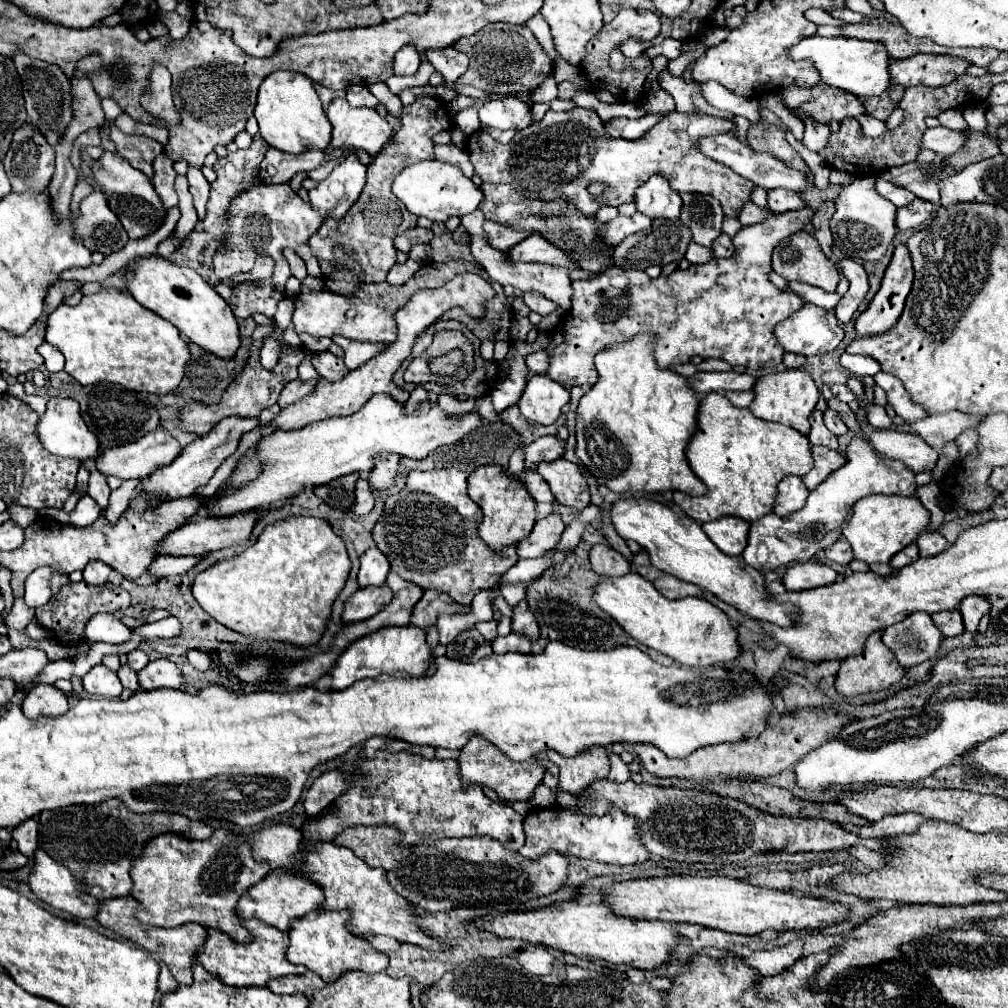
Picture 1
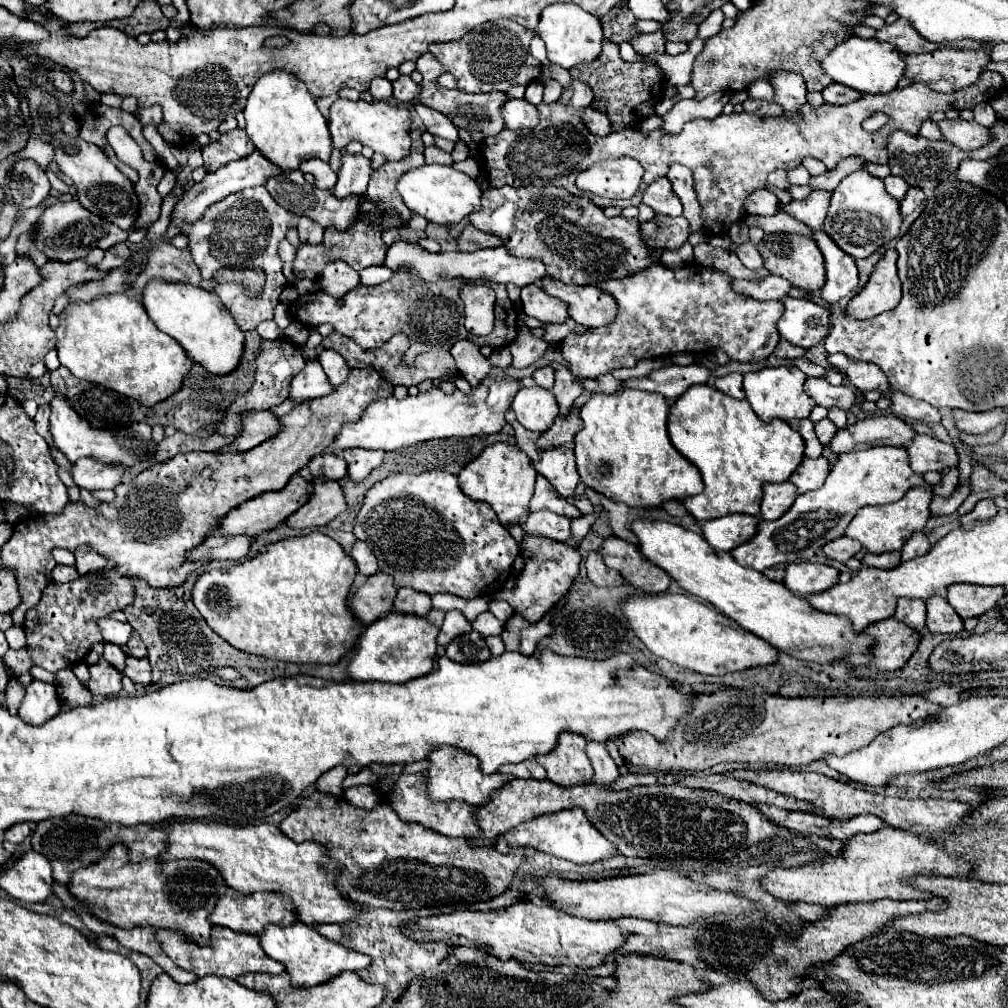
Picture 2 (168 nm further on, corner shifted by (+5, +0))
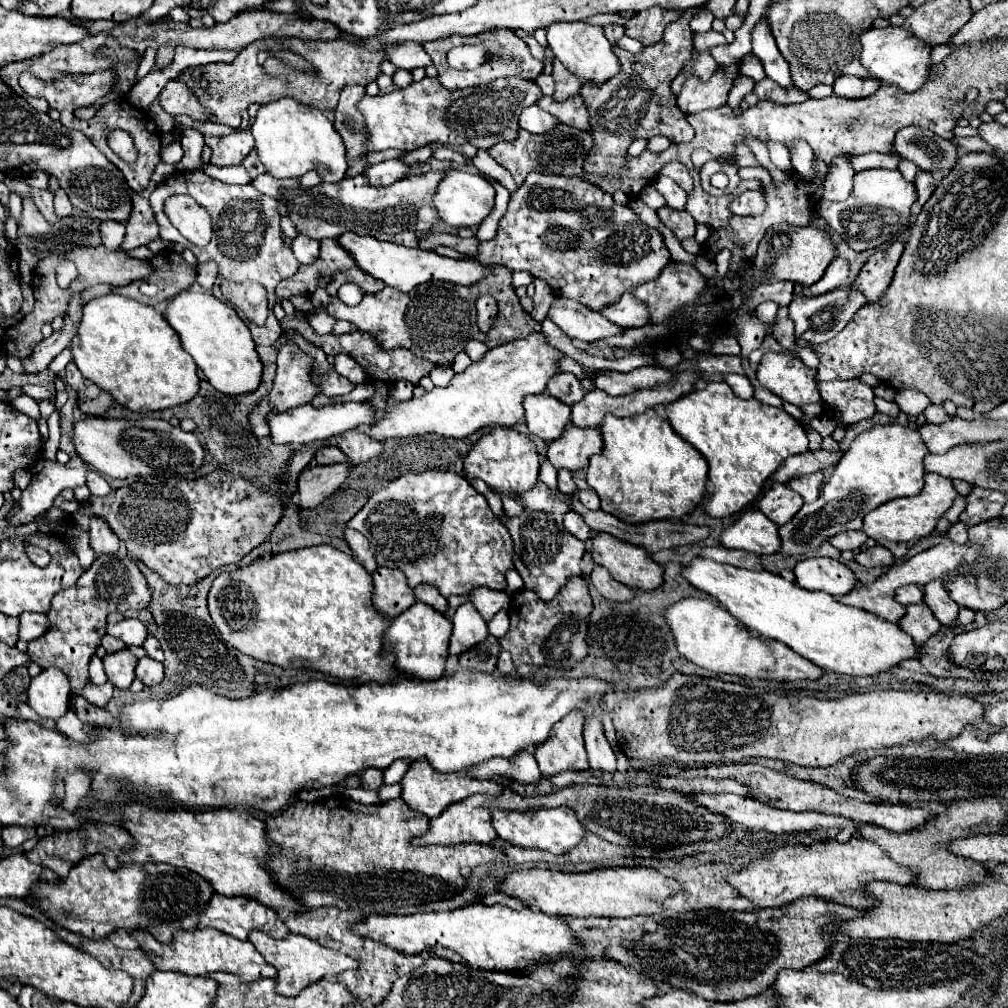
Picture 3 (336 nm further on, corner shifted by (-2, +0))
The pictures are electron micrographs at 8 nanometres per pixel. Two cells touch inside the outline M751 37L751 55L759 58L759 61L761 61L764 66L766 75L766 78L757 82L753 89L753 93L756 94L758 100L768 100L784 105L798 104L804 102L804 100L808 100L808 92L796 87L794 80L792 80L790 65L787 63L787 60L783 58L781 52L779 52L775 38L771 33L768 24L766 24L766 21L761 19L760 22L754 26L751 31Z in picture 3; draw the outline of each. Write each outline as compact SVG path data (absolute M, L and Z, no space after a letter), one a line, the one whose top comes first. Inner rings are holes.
M763 19L751 31L752 53L764 66L765 75L781 88L796 87L790 65L783 58L771 30Z
M769 77L760 80L755 84L753 93L756 94L759 101L768 100L777 104L791 105L808 100L808 92L798 87L781 88Z

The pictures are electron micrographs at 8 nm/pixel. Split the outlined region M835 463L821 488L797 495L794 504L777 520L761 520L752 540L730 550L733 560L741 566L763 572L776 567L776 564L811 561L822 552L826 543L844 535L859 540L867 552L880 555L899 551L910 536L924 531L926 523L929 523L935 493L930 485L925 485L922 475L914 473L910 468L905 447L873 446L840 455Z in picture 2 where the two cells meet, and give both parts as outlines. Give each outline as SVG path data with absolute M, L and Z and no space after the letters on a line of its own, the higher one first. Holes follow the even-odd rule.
M873 446L840 455L835 463L821 488L797 495L794 504L777 520L761 520L752 540L730 550L733 560L758 572L776 564L811 561L826 543L845 535L860 508L896 502L911 488L925 485L922 475L910 468L905 447Z
M930 485L911 488L902 499L889 504L860 508L848 524L845 535L859 540L862 547L872 554L899 551L914 533L924 531L931 516L931 503L935 493Z

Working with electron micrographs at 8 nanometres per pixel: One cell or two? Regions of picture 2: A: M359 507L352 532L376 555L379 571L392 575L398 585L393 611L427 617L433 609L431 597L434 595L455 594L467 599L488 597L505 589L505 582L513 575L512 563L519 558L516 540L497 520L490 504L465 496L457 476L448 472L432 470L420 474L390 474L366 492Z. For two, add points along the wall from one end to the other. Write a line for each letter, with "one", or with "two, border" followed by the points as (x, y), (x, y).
A: two, border (399, 587), (414, 587), (431, 596)

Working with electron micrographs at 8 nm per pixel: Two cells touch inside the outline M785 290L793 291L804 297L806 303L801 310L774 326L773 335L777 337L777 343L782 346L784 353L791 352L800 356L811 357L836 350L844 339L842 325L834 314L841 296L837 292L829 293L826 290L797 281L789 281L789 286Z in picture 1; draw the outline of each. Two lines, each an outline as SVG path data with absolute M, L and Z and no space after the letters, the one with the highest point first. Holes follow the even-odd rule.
M789 281L789 286L785 290L793 291L804 297L806 303L815 304L815 306L828 311L834 311L841 300L841 296L837 292L829 293L826 290L797 281Z
M805 303L801 310L774 326L773 335L777 337L784 353L791 352L800 356L816 356L836 350L844 339L842 325L835 317L834 311L824 310L812 303Z

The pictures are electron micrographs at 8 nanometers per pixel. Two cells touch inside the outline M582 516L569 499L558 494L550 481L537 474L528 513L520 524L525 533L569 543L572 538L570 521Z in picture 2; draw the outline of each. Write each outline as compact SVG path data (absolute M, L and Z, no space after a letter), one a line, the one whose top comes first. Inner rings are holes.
M537 474L534 492L528 505L528 513L548 511L570 519L582 517L582 512L571 501L558 494L550 481Z
M540 511L527 513L520 524L525 533L569 543L568 540L572 538L570 521L571 519L566 516Z

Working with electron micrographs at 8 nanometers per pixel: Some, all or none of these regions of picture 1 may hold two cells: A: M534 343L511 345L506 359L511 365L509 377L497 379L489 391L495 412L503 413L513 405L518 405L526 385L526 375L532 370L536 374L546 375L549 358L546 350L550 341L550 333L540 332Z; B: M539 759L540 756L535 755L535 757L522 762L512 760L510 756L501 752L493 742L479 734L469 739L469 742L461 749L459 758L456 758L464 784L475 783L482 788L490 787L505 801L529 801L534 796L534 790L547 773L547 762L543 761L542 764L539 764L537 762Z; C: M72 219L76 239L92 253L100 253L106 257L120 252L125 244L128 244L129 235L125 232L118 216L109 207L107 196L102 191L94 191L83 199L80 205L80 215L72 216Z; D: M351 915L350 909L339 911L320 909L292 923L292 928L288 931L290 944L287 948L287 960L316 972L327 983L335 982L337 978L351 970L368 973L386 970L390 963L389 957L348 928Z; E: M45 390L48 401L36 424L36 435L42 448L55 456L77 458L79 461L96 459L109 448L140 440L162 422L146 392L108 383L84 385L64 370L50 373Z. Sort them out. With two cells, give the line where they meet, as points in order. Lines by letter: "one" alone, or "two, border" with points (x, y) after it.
A: two, border (543, 349), (539, 348), (536, 351), (532, 351), (524, 358), (528, 370)
B: one
C: one
D: one
E: two, border (48, 397), (69, 397), (79, 404), (80, 416), (97, 438), (97, 456)

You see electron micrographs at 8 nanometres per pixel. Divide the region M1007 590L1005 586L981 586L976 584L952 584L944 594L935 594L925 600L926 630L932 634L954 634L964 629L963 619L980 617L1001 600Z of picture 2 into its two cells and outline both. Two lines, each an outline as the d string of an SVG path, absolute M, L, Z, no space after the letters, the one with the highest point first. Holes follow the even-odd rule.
M952 584L944 593L947 602L963 619L980 617L1001 600L1005 586L981 586L976 584Z
M944 594L925 600L926 630L932 634L954 634L964 629L963 618L947 602Z

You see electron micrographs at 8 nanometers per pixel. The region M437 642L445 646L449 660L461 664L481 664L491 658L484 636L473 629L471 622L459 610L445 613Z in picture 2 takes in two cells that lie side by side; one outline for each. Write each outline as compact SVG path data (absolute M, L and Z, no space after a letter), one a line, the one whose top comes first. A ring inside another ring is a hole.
M451 610L445 613L443 624L440 626L437 642L438 645L448 646L451 640L463 634L472 632L472 624L466 619L466 616L459 610Z
M474 629L470 633L451 640L445 648L445 656L461 664L481 664L491 658L491 652L486 646L484 636Z

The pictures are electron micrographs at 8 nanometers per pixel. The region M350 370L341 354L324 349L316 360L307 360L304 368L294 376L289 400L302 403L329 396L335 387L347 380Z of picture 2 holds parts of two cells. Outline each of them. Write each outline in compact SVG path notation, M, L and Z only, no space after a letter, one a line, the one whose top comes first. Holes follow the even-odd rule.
M324 349L324 351L318 354L317 359L320 365L322 365L324 373L328 376L328 381L334 387L338 387L347 380L351 369L341 354L338 354L336 351Z
M307 360L304 368L294 376L290 384L289 400L300 403L324 398L334 392L334 385L328 381L322 365L316 360Z

